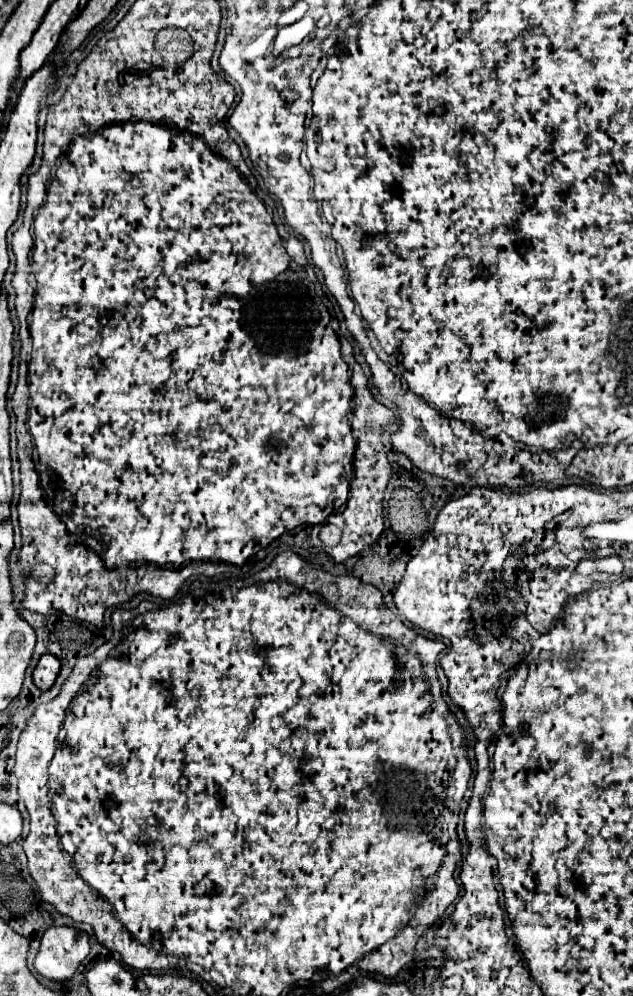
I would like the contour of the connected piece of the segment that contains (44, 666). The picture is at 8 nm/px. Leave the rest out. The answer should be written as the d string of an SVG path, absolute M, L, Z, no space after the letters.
M43 654L33 670L33 682L37 688L47 690L53 686L57 674L59 674L59 660L53 654Z

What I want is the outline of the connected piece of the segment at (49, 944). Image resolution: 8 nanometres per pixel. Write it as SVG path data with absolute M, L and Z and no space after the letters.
M51 926L41 938L35 970L47 980L69 980L89 954L89 936L71 926Z

